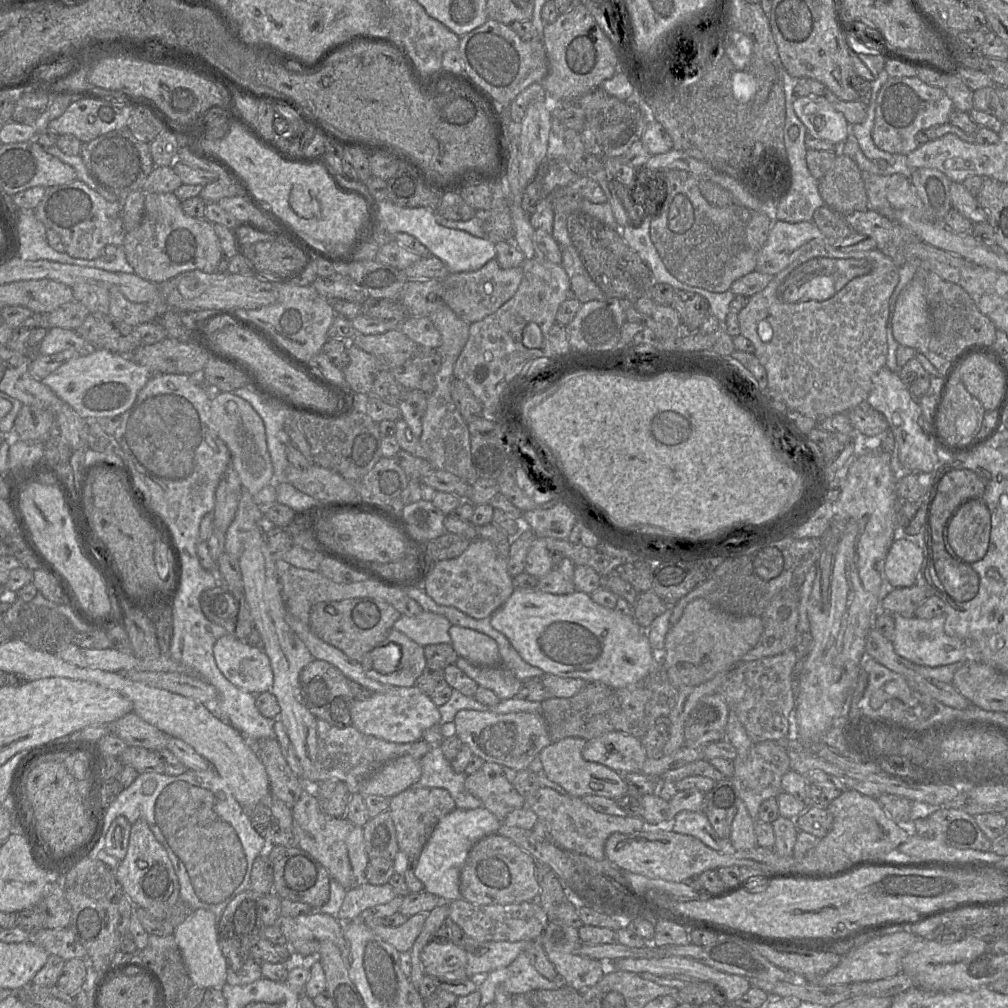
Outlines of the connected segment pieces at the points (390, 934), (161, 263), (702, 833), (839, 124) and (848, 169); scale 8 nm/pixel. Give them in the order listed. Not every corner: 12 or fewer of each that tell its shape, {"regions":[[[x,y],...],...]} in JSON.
{"regions":[[[428,913],[392,928],[367,924],[399,952],[410,951]],[[174,192],[146,193],[123,247],[135,274],[161,283],[215,273],[213,224]],[[681,811],[670,827],[721,851],[721,839],[703,811]],[[825,96],[795,98],[812,137],[838,145],[847,120]],[[841,152],[819,180],[825,206],[869,209],[862,172]]]}

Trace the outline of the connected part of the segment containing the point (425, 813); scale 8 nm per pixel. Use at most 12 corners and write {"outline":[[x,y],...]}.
{"outline":[[442,788],[390,798],[400,851],[418,858],[456,808]]}

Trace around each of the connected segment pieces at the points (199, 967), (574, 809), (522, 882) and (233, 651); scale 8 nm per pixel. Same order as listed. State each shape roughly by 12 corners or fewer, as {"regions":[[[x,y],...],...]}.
{"regions":[[[193,910],[173,935],[192,982],[221,990],[219,922]],[[540,787],[526,807],[553,844],[596,860],[611,834],[640,832],[641,817],[604,814]],[[498,833],[476,842],[460,895],[480,905],[536,901],[536,860]],[[227,633],[213,646],[225,678],[254,695],[270,692],[264,651]]]}

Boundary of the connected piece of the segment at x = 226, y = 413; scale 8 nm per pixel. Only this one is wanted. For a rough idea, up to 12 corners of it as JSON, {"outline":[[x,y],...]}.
{"outline":[[233,392],[210,419],[252,496],[274,482],[262,418]]}

